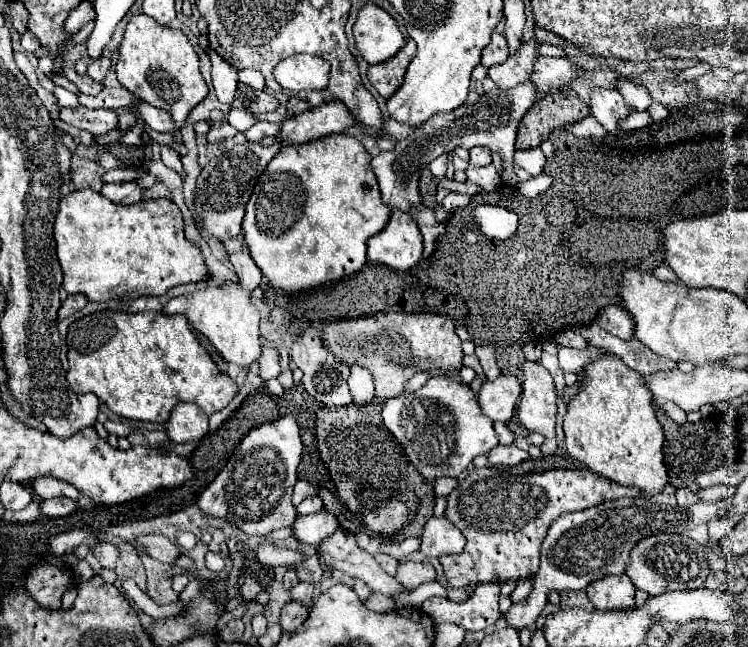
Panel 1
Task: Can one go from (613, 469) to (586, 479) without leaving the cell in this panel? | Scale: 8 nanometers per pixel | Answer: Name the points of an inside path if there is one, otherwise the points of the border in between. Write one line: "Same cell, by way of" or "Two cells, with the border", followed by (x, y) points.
Two cells, with the border (584, 466), (598, 472), (601, 476), (605, 476), (605, 478), (609, 478), (609, 480), (614, 480), (617, 484), (640, 488), (644, 491), (644, 497)

